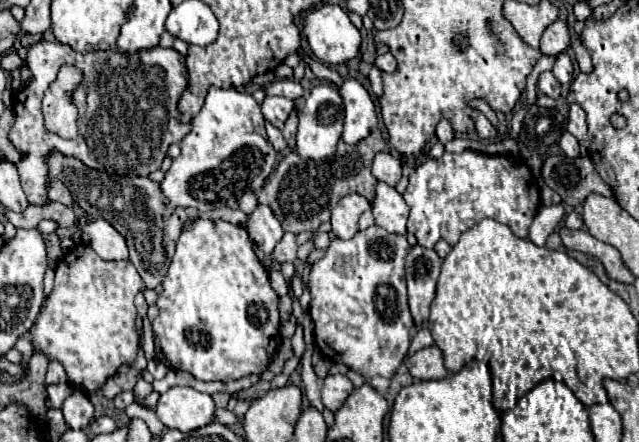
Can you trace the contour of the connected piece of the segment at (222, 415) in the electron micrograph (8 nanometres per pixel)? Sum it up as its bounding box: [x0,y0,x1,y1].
[215,408,238,426]

